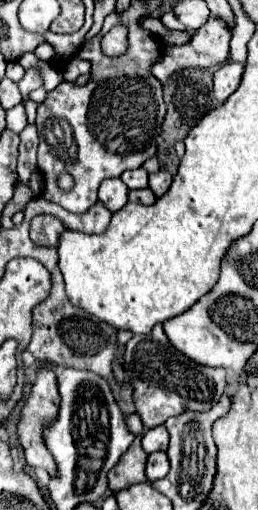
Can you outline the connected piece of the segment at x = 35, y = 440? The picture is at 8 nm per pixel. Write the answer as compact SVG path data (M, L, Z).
M41 368L37 372L37 380L33 382L33 388L31 388L31 396L27 400L27 404L23 406L23 412L21 412L21 422L17 426L19 430L19 442L23 446L23 452L25 452L25 460L31 468L45 468L49 472L49 476L57 476L57 466L55 466L55 460L51 456L51 452L45 448L45 440L43 440L43 428L45 424L57 416L57 404L59 404L61 396L57 392L57 378L55 378L55 372L53 370L47 370L47 368Z

